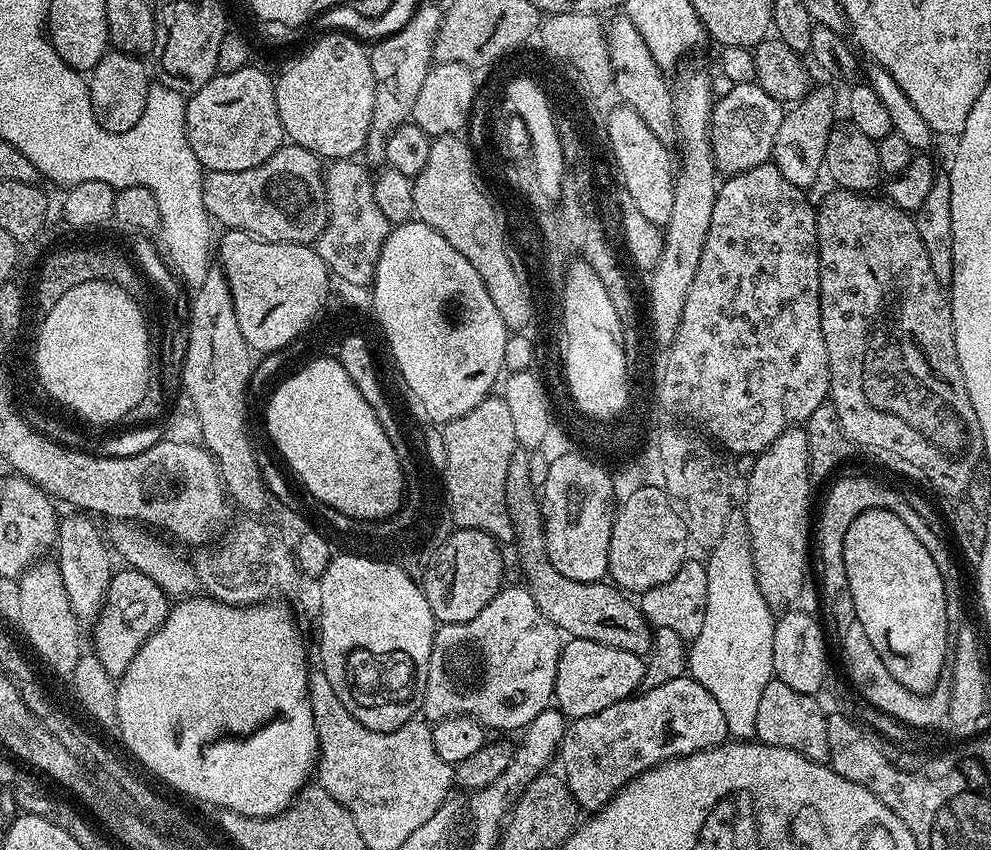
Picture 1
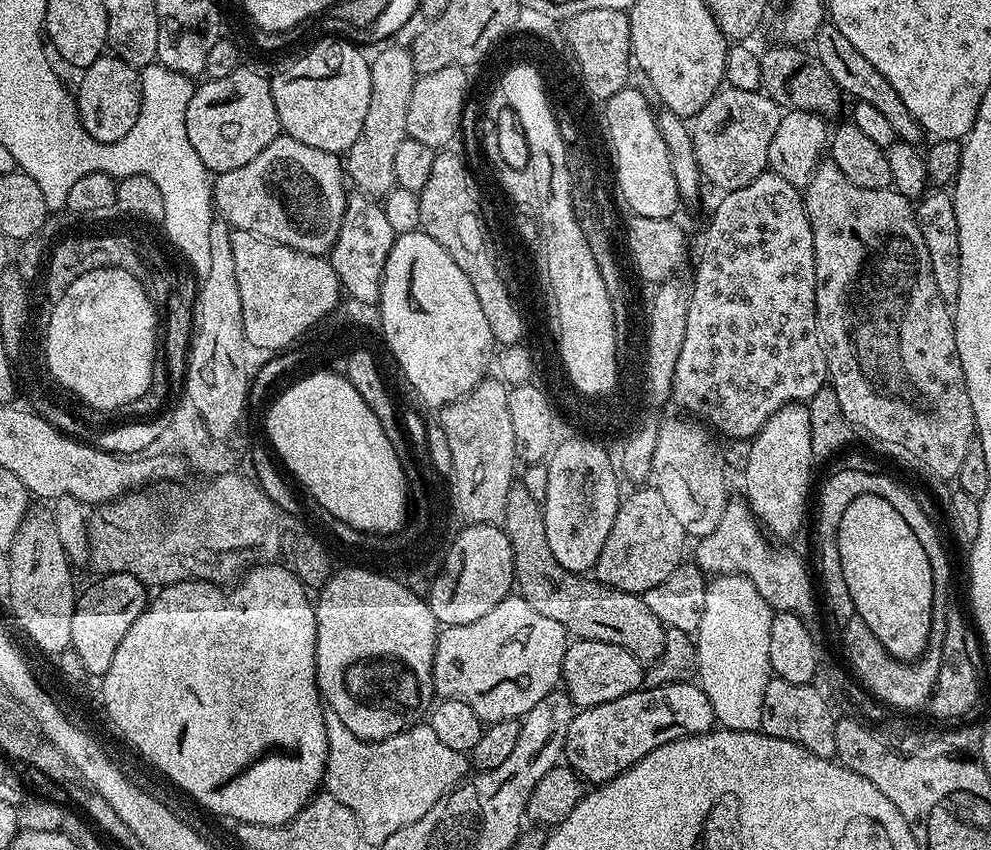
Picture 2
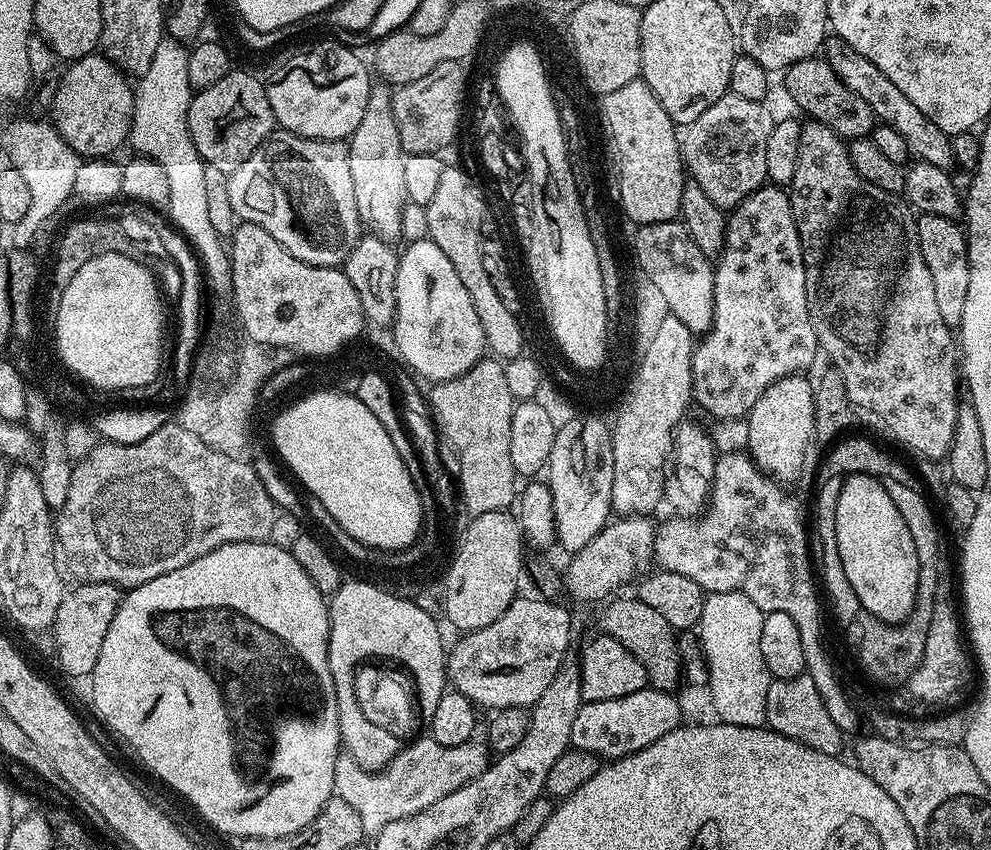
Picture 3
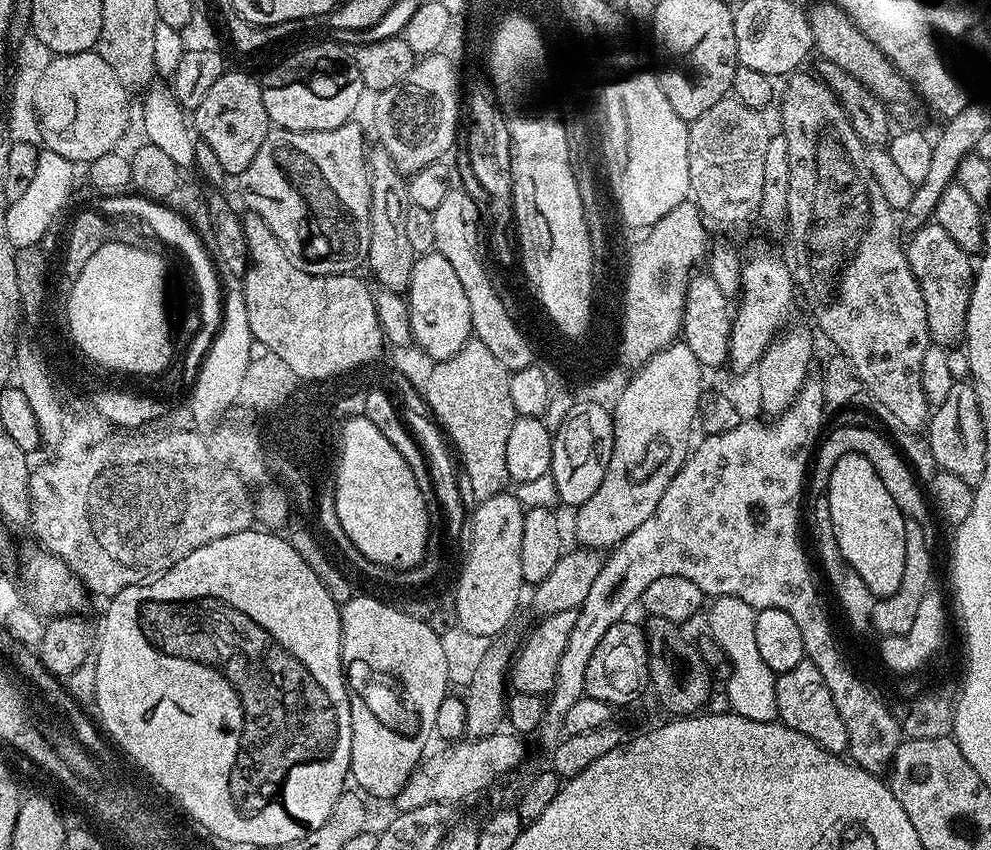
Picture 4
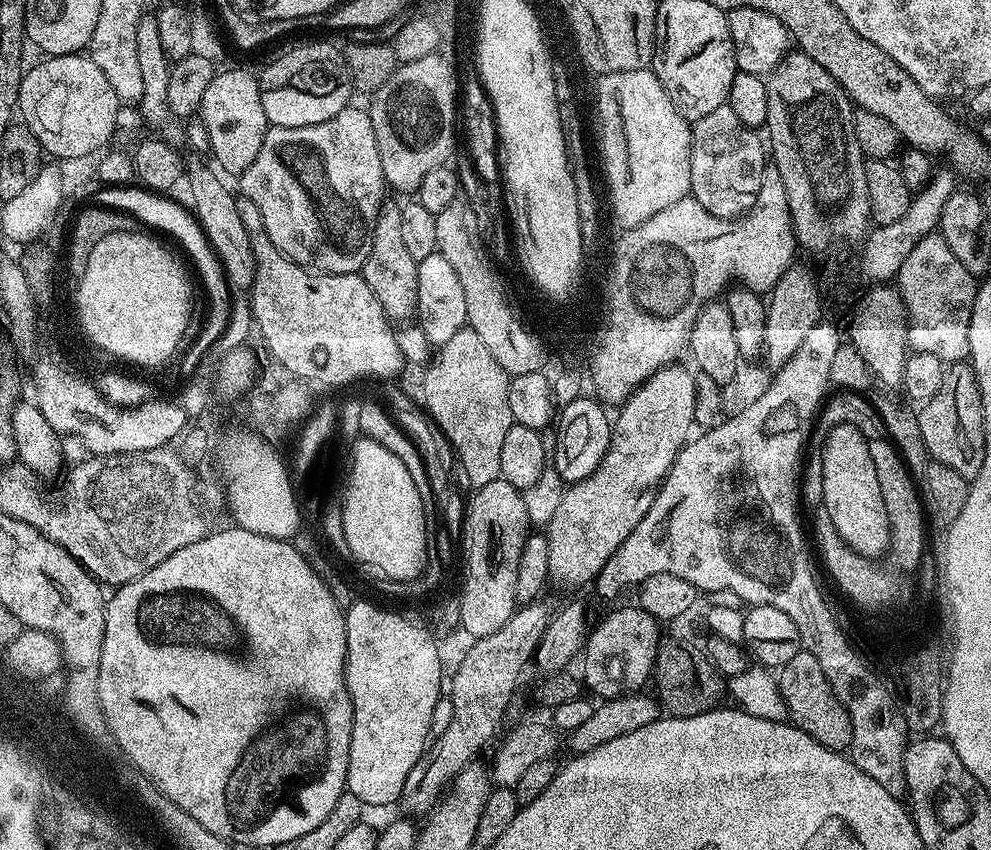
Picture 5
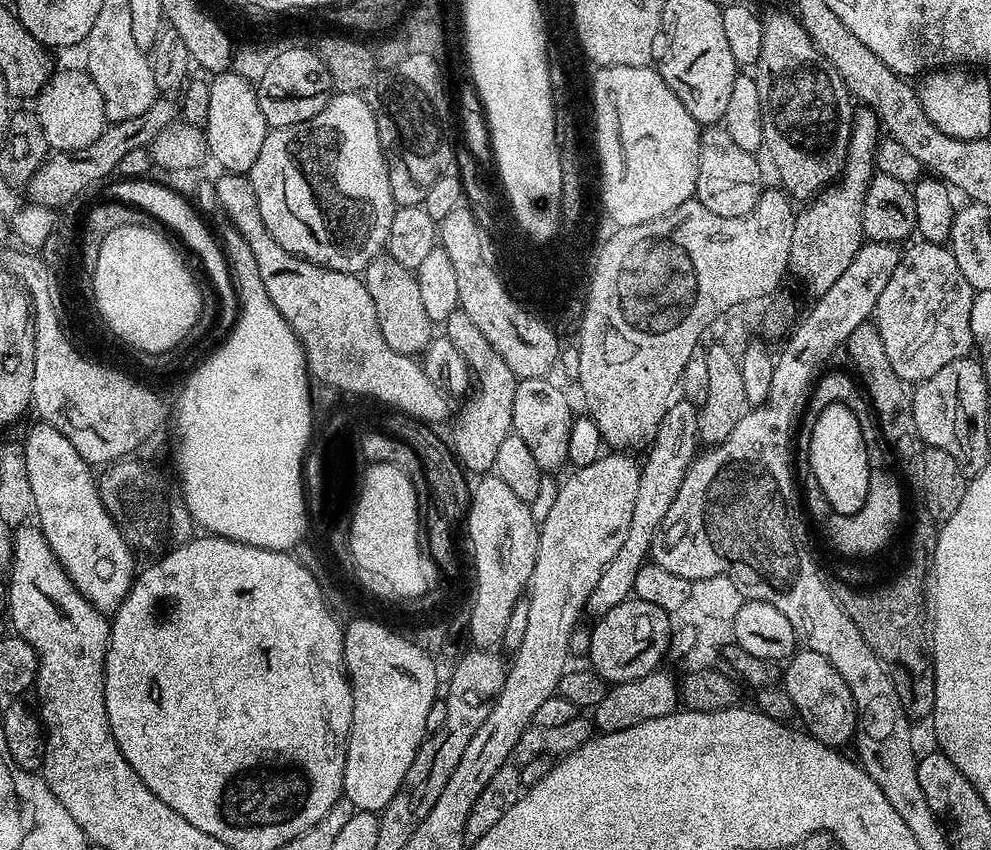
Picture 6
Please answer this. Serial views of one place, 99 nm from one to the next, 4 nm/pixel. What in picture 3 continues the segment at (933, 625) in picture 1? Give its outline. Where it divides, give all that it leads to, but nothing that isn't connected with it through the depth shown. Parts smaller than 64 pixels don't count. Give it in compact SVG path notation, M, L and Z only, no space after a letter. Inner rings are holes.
M866 473L843 477L834 529L846 582L853 586L861 609L887 624L905 623L915 609L920 566L909 527L886 492L883 479Z

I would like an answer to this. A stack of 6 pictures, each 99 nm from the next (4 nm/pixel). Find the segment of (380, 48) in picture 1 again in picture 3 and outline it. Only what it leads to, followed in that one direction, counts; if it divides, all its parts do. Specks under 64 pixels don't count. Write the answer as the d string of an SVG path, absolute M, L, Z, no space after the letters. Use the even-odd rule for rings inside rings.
M373 83L366 114L347 141L350 154L350 178L354 182L354 202L358 202L360 223L379 240L396 242L402 230L402 210L408 204L405 185L406 155L398 138L398 126L392 117L393 89L387 83Z

